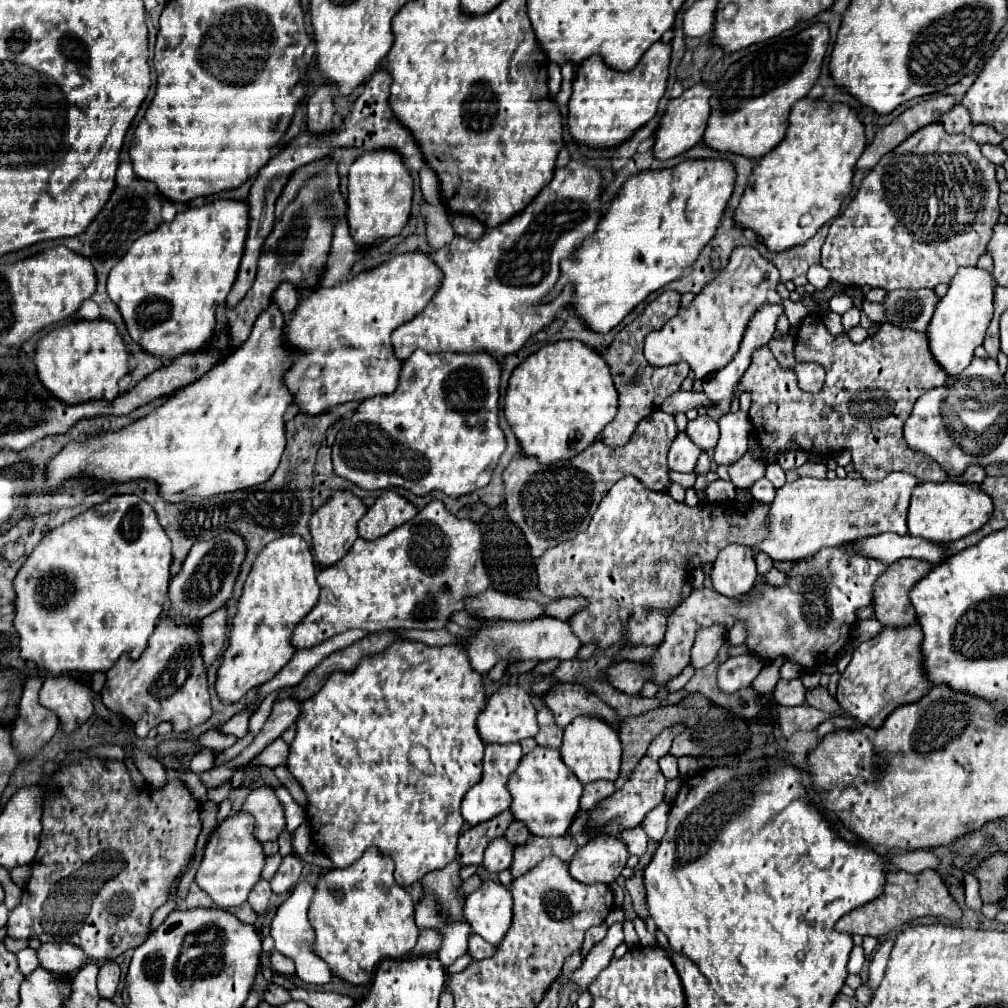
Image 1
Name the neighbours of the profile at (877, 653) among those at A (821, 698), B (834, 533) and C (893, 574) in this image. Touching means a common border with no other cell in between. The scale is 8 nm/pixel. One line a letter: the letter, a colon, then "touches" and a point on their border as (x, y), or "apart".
A: touches (838, 703)
B: apart
C: touches (900, 627)

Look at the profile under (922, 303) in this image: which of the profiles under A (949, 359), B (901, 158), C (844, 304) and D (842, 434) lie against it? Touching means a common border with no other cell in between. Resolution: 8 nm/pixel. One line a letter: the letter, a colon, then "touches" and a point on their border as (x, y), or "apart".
A: touches (932, 315)
B: touches (909, 289)
C: apart
D: touches (904, 328)

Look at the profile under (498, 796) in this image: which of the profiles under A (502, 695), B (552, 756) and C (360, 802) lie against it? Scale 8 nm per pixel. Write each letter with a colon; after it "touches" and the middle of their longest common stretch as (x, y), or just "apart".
A: touches (503, 742)
B: touches (507, 780)
C: touches (472, 785)

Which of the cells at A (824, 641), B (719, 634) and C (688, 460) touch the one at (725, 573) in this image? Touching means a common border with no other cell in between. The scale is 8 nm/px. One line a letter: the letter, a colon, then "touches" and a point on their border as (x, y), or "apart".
A: touches (729, 596)
B: apart
C: apart

